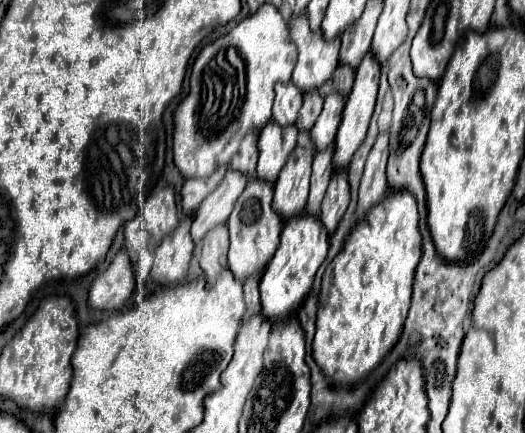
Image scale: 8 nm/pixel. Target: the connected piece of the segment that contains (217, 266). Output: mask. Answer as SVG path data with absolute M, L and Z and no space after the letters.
M224 224L212 228L206 234L200 266L204 270L208 288L218 280L224 270L228 270L228 228Z

